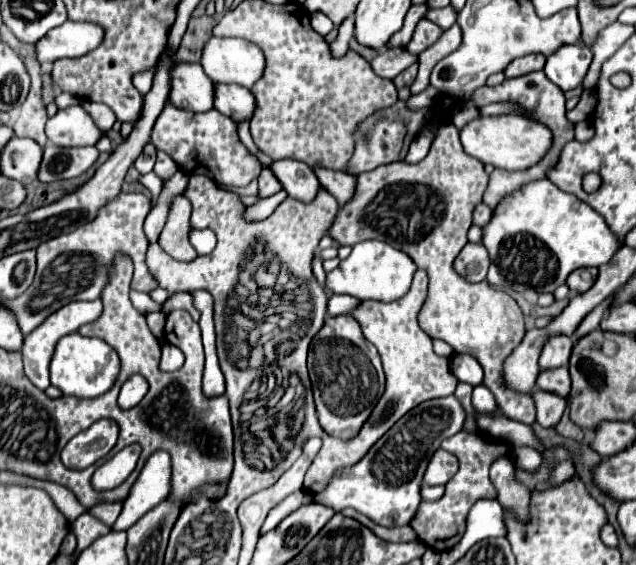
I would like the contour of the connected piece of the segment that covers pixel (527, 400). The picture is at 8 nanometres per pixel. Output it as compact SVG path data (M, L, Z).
M437 104L433 120L425 124L425 130L435 132L431 150L419 164L393 162L357 176L357 192L353 200L339 210L339 218L335 218L329 234L341 246L355 246L357 242L377 238L409 254L429 276L429 296L419 318L421 328L431 334L431 338L445 340L457 354L475 356L485 370L483 384L493 392L501 412L507 418L533 424L535 404L531 396L511 394L503 390L503 382L499 382L503 358L511 354L525 334L521 308L507 292L493 288L487 280L471 284L451 266L455 246L467 244L473 210L483 202L489 176L481 161L463 152L459 130L449 118L441 120L441 114L443 108Z

